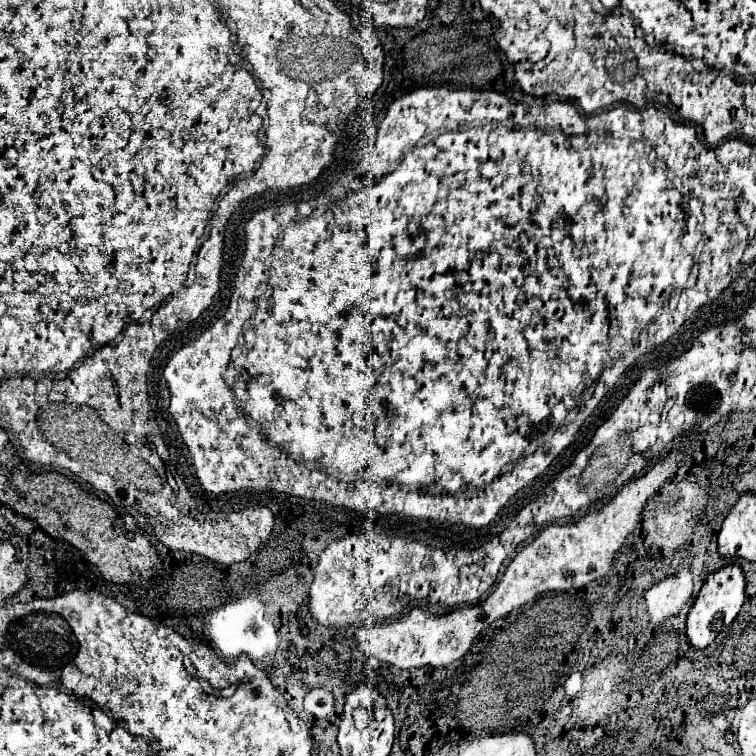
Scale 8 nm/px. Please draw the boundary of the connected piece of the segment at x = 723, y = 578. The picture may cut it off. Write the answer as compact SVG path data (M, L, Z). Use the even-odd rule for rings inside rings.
M739 564L723 566L711 574L707 574L703 588L695 596L695 602L687 616L687 638L695 648L707 648L709 642L727 626L733 622L733 618L739 614L745 600L745 574Z

